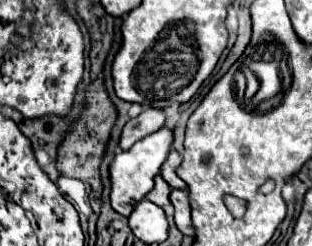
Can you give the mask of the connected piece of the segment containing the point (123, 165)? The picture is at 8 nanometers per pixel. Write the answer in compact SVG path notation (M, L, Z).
M161 128L159 132L139 140L133 148L129 150L121 150L115 154L111 166L109 166L109 178L111 178L111 208L121 214L127 216L127 206L139 202L151 188L153 188L153 176L159 174L159 168L163 164L163 160L169 154L169 148L173 144L173 132L169 128Z

